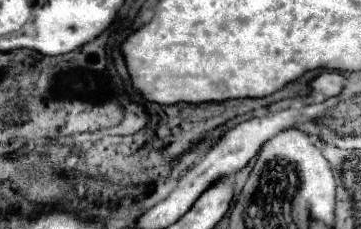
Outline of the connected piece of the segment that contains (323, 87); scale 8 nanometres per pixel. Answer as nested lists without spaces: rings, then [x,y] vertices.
[[[323,71],[315,79],[309,81],[309,89],[313,93],[323,93],[325,97],[333,97],[333,95],[337,95],[341,91],[343,81],[345,81],[343,75],[335,73],[335,71]]]

